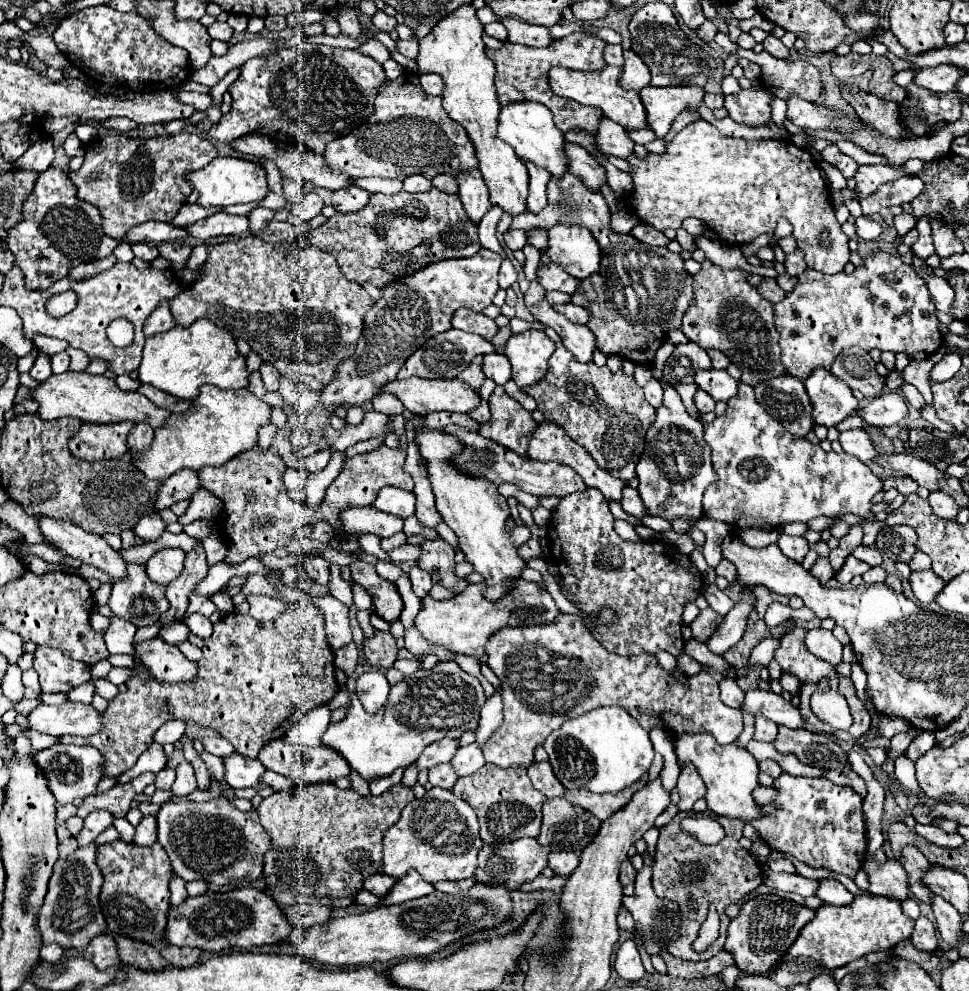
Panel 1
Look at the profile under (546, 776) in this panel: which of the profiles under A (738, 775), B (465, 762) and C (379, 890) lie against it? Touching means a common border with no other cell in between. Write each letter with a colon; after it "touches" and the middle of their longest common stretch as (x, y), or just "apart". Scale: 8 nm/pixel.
A: apart
B: apart
C: apart

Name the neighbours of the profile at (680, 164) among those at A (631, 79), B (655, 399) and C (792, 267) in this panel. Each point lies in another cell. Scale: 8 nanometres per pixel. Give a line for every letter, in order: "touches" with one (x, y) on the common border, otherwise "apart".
A: apart
B: apart
C: touches (803, 256)

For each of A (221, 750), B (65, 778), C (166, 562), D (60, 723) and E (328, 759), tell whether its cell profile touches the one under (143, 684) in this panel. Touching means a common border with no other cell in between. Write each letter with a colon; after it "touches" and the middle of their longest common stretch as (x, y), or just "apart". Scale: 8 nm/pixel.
A: touches (228, 741)
B: touches (87, 745)
C: apart
D: touches (86, 735)
E: touches (267, 743)

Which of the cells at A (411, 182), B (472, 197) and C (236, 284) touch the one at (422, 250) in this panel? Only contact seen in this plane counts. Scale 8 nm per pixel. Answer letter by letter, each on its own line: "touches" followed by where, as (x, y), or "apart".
A: touches (417, 192)
B: touches (465, 210)
C: touches (335, 261)

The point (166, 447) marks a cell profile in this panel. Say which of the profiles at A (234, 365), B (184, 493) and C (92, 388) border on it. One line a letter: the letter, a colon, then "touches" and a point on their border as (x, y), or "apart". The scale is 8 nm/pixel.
A: touches (217, 387)
B: touches (179, 470)
C: touches (164, 423)

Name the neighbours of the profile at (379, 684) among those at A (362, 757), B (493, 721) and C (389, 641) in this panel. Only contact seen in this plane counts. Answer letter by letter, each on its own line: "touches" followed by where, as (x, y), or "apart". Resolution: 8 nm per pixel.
A: touches (374, 711)
B: apart
C: touches (377, 668)

